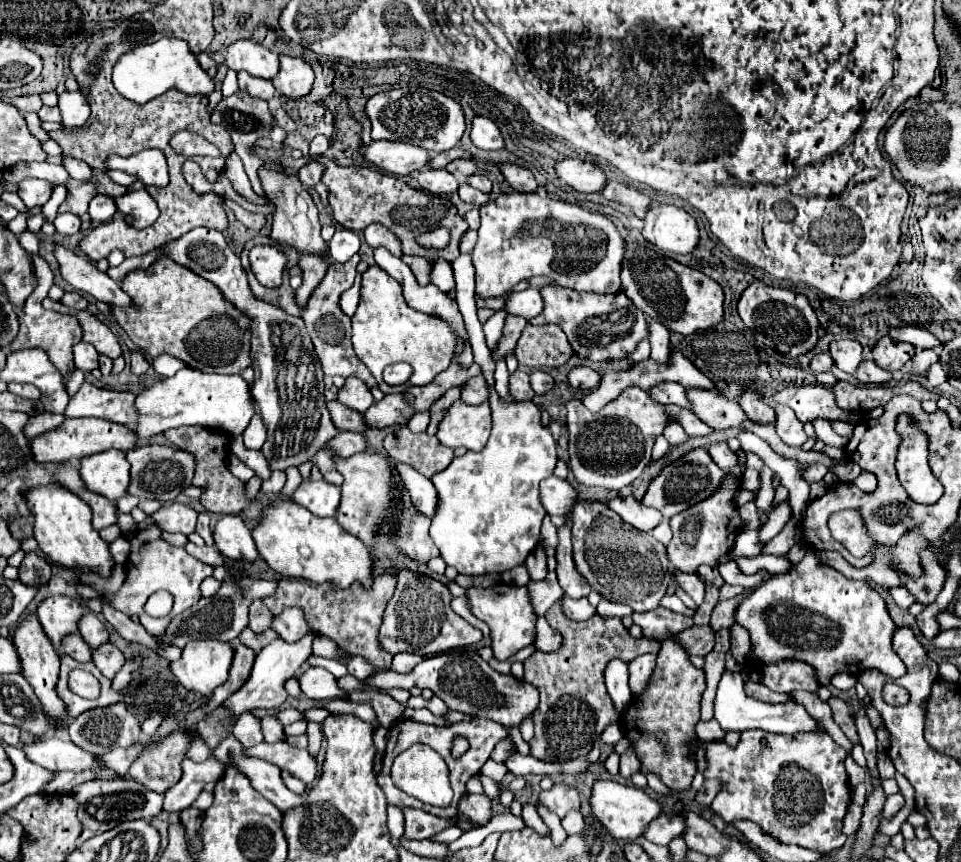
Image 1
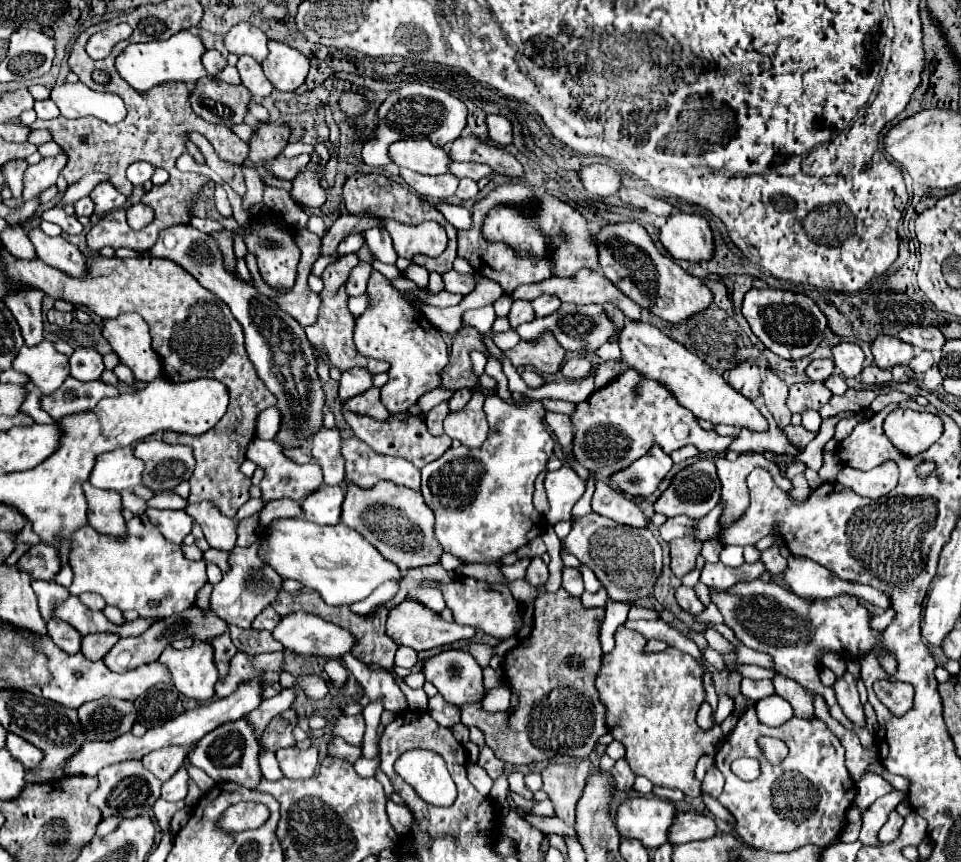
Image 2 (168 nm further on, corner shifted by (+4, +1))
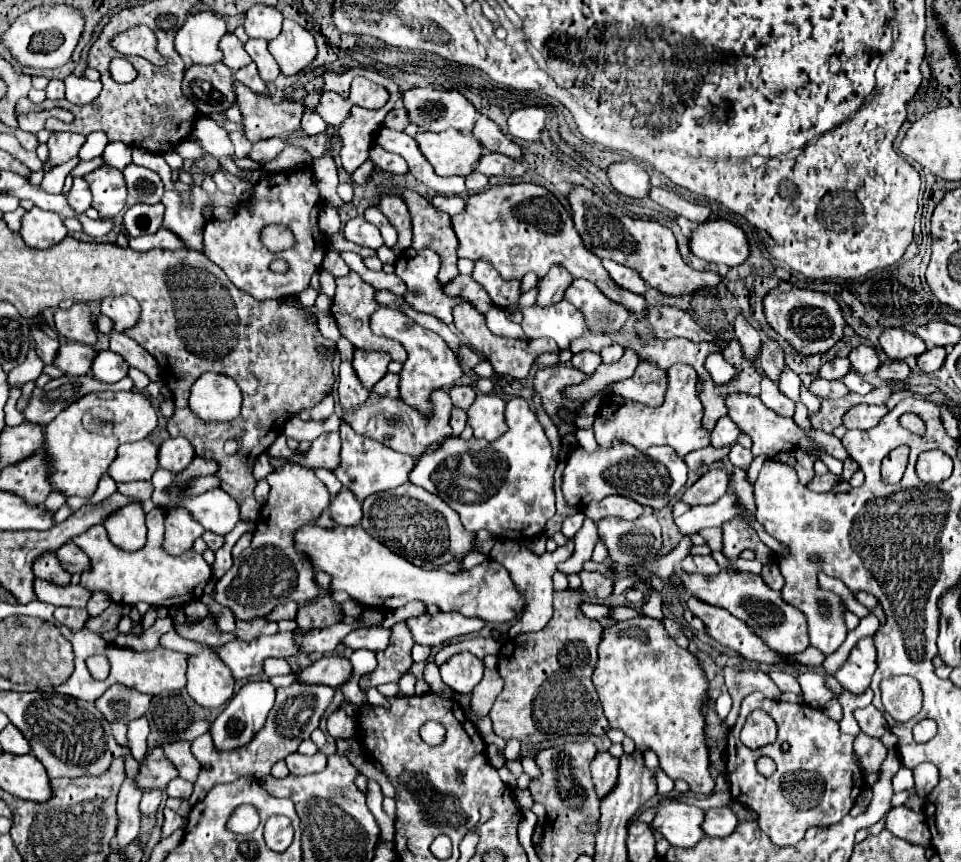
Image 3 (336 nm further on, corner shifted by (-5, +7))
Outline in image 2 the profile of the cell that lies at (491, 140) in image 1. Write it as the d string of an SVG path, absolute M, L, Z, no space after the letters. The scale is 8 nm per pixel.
M489 114L487 116L487 126L489 126L489 138L501 146L507 146L513 142L513 124L505 116Z

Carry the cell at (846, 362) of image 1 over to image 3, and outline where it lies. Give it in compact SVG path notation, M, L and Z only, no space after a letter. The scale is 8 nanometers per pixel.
M856 346L852 348L850 352L850 362L852 362L852 368L860 374L870 374L878 368L880 360L878 360L878 352L872 348L872 346Z

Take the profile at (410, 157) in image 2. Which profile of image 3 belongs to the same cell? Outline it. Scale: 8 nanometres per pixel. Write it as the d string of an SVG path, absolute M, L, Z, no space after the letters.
M452 128L438 134L418 132L416 142L422 156L440 176L468 176L470 172L474 172L482 154L480 142L476 142L470 132Z

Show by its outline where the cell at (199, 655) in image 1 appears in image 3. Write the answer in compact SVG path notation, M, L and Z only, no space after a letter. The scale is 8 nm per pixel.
M176 630L164 634L160 640L160 646L188 656L188 672L186 672L188 686L186 688L196 704L200 704L204 708L216 708L216 706L222 706L226 700L230 700L230 696L234 694L234 676L232 676L230 668L220 660L220 656L210 646L194 642L194 640L186 640Z

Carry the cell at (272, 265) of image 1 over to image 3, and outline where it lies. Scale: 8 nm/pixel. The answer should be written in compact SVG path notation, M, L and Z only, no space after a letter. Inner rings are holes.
M302 168L290 174L270 174L268 178L260 180L252 192L254 206L248 212L246 208L238 210L236 216L228 222L212 220L204 228L204 250L208 258L218 264L232 283L248 292L256 300L278 300L282 296L296 296L310 284L314 272L320 270L322 258L328 250L328 240L318 228L318 212L320 212L320 194L312 178L310 168ZM266 224L284 224L288 226L294 236L294 248L272 254L260 242L260 230ZM274 260L284 260L288 264L288 272L284 274L270 272L268 264Z

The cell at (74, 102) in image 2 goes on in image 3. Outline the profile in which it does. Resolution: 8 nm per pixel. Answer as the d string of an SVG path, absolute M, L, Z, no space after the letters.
M68 76L64 80L66 84L66 100L72 104L92 104L92 100L96 100L100 96L102 90L102 82L92 82L84 76Z

